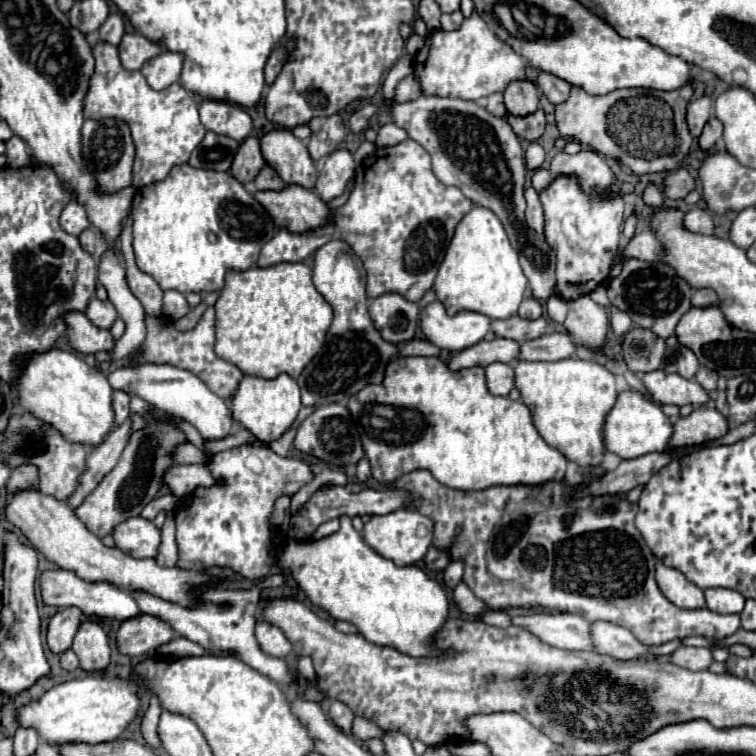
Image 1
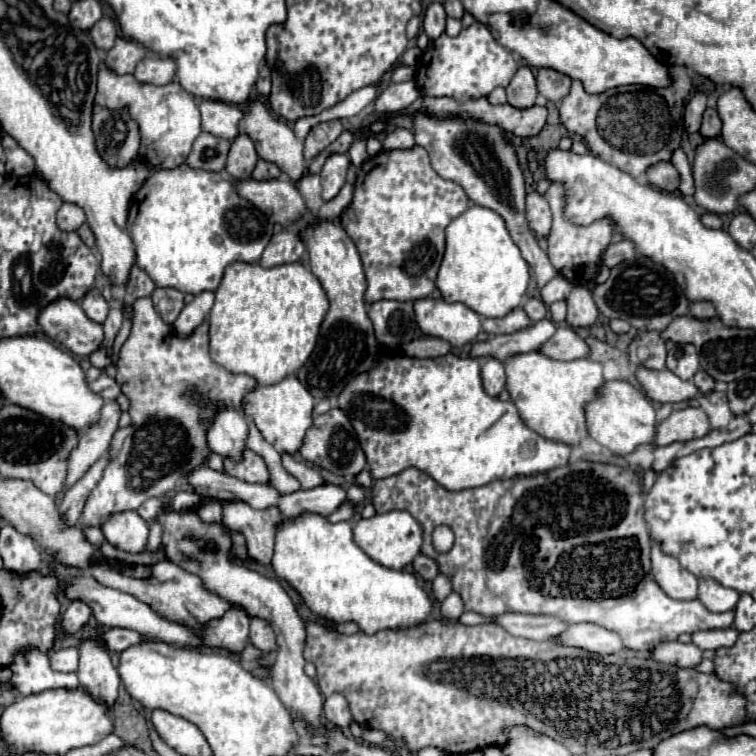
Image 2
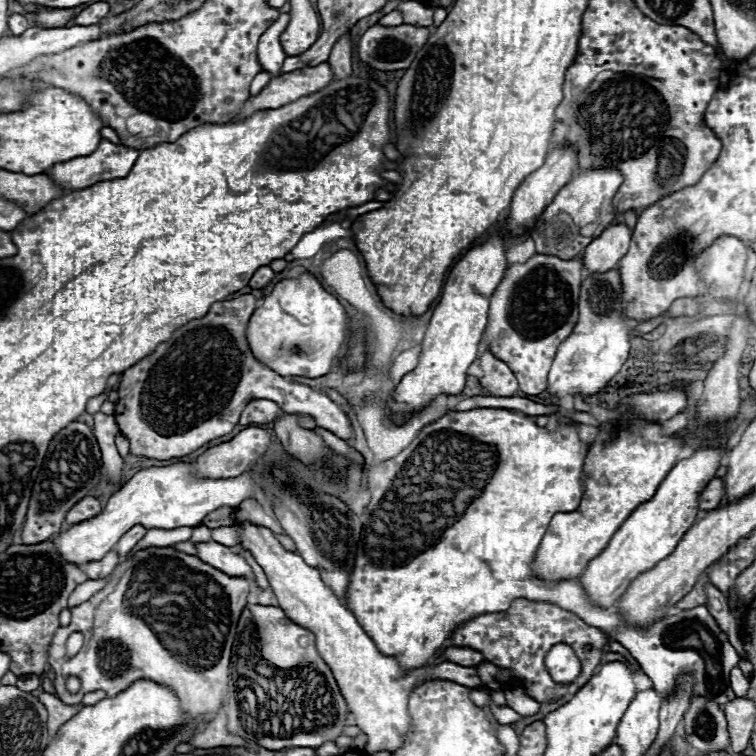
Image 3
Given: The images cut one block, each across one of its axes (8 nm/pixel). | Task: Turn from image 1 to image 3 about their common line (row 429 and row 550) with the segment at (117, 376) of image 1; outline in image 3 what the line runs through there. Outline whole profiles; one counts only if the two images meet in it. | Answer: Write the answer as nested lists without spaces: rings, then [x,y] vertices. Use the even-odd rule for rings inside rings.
[[[194,542],[194,546],[198,550],[196,556],[202,562],[218,568],[220,572],[226,572],[228,576],[250,576],[250,578],[254,578],[244,556],[234,554],[228,546],[222,546],[218,542]]]

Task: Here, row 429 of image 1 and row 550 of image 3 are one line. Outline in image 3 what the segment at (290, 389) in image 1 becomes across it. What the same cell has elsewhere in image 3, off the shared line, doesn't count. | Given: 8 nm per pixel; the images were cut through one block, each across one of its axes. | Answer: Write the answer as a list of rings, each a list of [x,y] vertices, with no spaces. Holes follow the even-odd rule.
[[[250,522],[234,526],[240,532],[240,546],[248,550],[260,564],[260,568],[266,572],[270,586],[286,616],[290,616],[294,624],[314,632],[320,656],[330,666],[340,686],[340,692],[348,702],[350,712],[356,716],[356,724],[368,736],[368,754],[380,750],[394,752],[402,746],[406,728],[410,726],[408,696],[418,680],[434,680],[442,676],[442,680],[454,680],[456,684],[466,684],[468,688],[478,688],[482,684],[476,666],[458,666],[452,662],[444,662],[438,666],[426,664],[422,668],[416,668],[414,672],[400,672],[398,662],[390,656],[380,654],[372,638],[356,622],[354,614],[344,604],[340,604],[334,592],[322,582],[320,572],[316,568],[308,566],[302,556],[288,552],[268,528]]]

